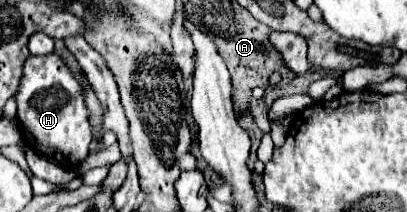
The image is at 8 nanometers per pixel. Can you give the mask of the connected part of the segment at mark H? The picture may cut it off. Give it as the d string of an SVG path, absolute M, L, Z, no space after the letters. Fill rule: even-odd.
M56 54L30 56L22 66L22 80L16 92L16 118L26 140L44 156L52 156L64 168L78 168L88 156L92 130L88 124L88 110L84 106L82 86L72 76L68 66Z

